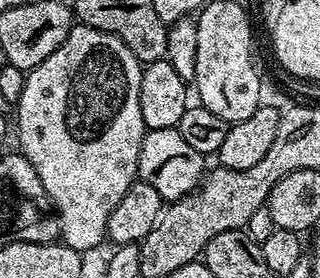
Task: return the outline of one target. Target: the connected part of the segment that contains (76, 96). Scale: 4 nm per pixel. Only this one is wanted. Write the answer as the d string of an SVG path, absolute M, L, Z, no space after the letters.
M75 23L60 47L52 50L52 54L48 54L48 58L44 58L44 62L40 62L40 66L31 68L26 72L24 94L20 94L16 105L16 111L18 111L16 136L18 132L18 144L22 147L19 148L20 155L29 162L32 170L36 170L36 174L40 176L40 182L44 184L44 190L48 194L51 204L54 205L54 211L58 217L61 243L72 246L72 250L77 252L89 253L89 248L94 248L101 240L105 241L107 239L108 218L112 218L112 210L116 210L116 202L120 202L120 198L124 198L126 191L138 180L140 146L148 131L144 126L144 118L140 114L140 78L142 77L143 67L142 61L136 58L136 54L132 54L132 50L128 50L128 46L124 46L124 42L120 38L116 38L116 34L96 30L87 24Z

